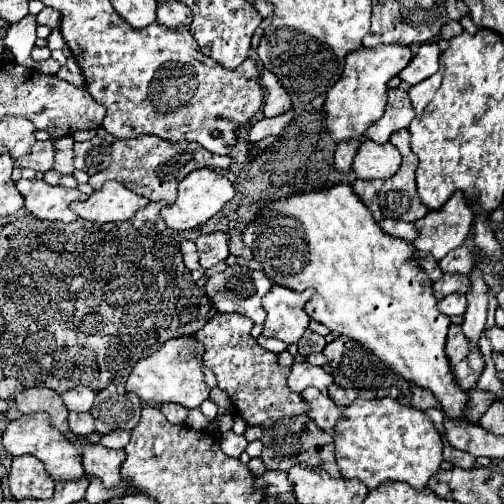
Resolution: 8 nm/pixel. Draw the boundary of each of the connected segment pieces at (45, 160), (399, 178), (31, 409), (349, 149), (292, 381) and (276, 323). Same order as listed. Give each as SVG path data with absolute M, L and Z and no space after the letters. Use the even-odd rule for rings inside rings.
M47 139L47 141L37 141L33 145L33 151L21 159L21 167L31 167L35 171L49 171L53 169L53 159L55 159L55 147L53 147L53 141Z
M407 129L395 131L391 143L399 149L403 163L399 171L385 181L379 191L379 205L385 217L401 221L417 221L429 213L429 207L423 205L417 187L415 187L415 169L417 155L411 151L411 133Z
M33 387L25 389L15 395L15 405L21 413L35 413L35 411L45 411L51 415L51 425L57 427L63 435L69 433L67 427L67 407L61 401L61 395L53 389L43 389L43 387Z
M351 139L351 141L345 141L345 143L337 145L337 151L335 151L335 169L337 171L341 171L341 173L351 171L353 157L355 157L355 151L357 151L359 143L361 143L361 139Z
M293 363L291 375L287 379L287 385L295 393L303 393L307 387L317 387L321 391L327 391L329 385L333 383L333 375L325 373L323 367L313 367L309 363Z
M273 285L263 299L263 307L267 311L263 335L275 337L287 345L297 343L309 325L309 315L303 307L311 299L311 295L313 289L295 293L281 285Z

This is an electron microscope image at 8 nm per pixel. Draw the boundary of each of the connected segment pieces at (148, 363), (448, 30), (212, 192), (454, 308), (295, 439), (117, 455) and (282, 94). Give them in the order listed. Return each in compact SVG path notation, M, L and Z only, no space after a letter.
M193 337L171 339L157 353L149 355L149 359L137 361L133 373L127 379L127 391L133 391L143 401L179 403L187 409L199 407L209 397L209 387L201 371L203 353L205 353L203 345Z
M455 21L445 23L445 27L441 29L441 33L439 33L439 37L437 37L437 45L439 45L439 49L443 51L445 45L449 43L449 39L453 39L453 37L457 37L457 35L461 35L461 33L463 33L463 27L461 27L459 23L455 23Z
M197 169L197 171L189 173L179 183L177 201L173 205L169 205L169 207L163 207L161 215L163 215L163 219L165 219L169 229L175 231L191 230L193 227L203 225L205 221L209 221L233 197L235 197L235 187L231 185L231 181L227 181L223 175L217 175L211 169Z
M453 293L453 295L447 295L445 299L441 299L439 305L437 305L437 309L439 309L441 313L449 315L449 317L453 317L453 315L463 315L465 309L467 309L467 299L465 299L465 295Z
M301 415L297 419L281 419L281 421L277 421L269 431L263 433L261 443L263 443L261 459L263 459L267 469L287 471L295 463L297 465L305 463L309 467L321 467L333 477L341 477L341 471L339 471L339 465L337 465L337 457L335 457L333 437L327 431L319 429L307 415Z
M99 443L83 447L83 469L87 477L99 477L105 488L118 487L121 483L119 467L125 459L125 449L107 449Z
M259 69L261 73L261 87L265 89L265 103L263 103L263 113L265 117L277 117L281 113L287 113L291 109L291 99L289 93L281 87L279 79L269 73L267 69Z

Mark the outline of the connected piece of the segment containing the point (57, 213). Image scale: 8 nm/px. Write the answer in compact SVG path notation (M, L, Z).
M19 179L17 191L25 197L25 207L33 217L63 223L71 223L77 219L77 215L69 209L71 201L87 199L87 195L83 195L79 189L47 185L41 179Z

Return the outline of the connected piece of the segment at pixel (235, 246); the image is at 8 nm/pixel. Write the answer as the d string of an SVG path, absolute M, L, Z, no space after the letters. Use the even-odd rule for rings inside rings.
M237 231L229 233L229 249L231 249L231 255L235 255L239 259L247 259L247 261L253 259L253 253L249 251L249 247L245 247L241 233L237 233Z

